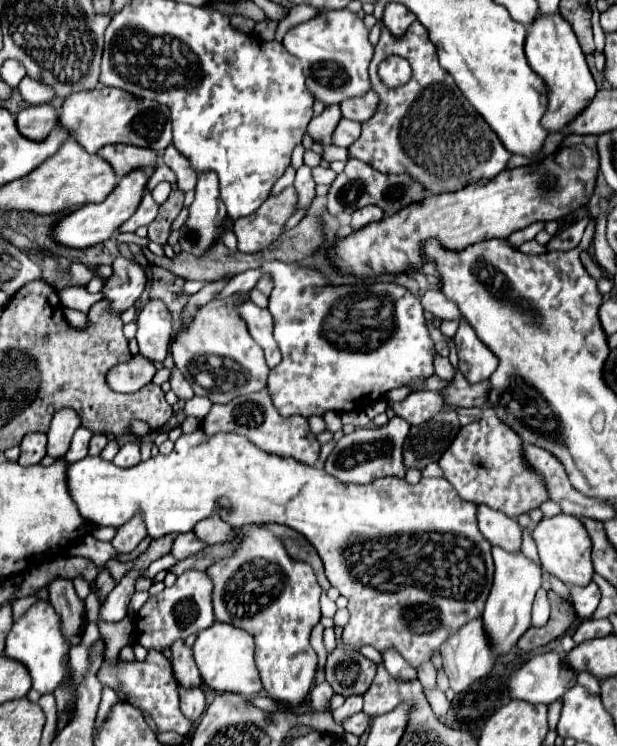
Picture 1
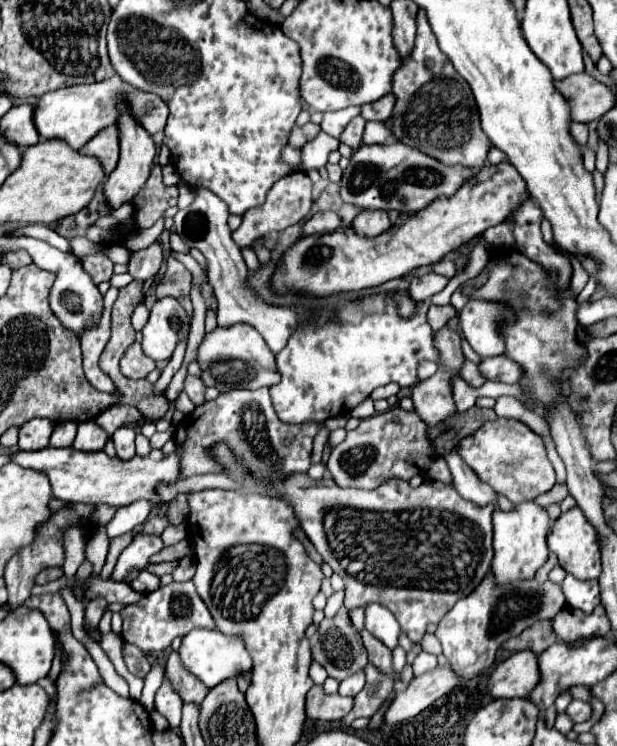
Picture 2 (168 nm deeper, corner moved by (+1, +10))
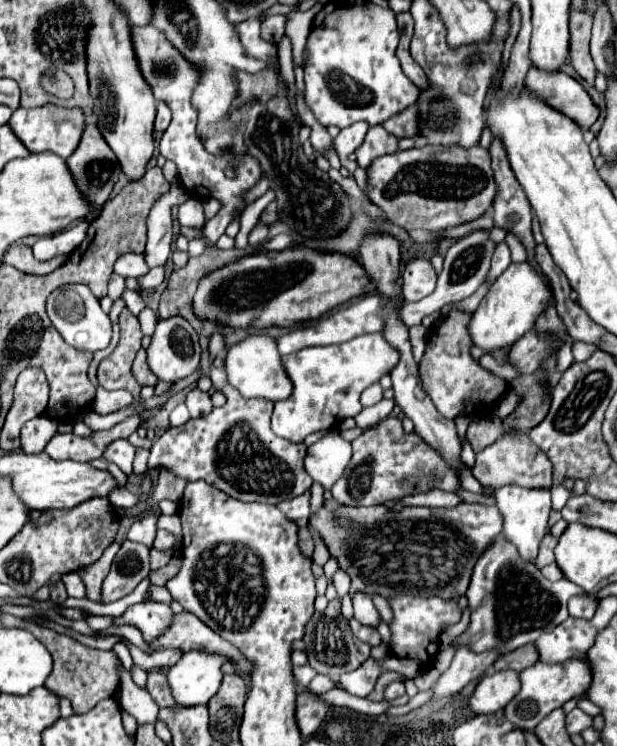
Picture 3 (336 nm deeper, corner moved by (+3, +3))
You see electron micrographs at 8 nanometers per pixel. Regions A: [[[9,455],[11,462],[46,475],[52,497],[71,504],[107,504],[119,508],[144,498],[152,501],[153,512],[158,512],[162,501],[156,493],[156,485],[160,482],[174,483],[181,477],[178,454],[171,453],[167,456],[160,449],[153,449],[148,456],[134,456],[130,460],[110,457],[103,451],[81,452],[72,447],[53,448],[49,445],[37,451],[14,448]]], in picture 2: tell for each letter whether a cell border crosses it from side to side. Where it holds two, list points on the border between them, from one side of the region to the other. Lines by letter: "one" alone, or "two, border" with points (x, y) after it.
A: one

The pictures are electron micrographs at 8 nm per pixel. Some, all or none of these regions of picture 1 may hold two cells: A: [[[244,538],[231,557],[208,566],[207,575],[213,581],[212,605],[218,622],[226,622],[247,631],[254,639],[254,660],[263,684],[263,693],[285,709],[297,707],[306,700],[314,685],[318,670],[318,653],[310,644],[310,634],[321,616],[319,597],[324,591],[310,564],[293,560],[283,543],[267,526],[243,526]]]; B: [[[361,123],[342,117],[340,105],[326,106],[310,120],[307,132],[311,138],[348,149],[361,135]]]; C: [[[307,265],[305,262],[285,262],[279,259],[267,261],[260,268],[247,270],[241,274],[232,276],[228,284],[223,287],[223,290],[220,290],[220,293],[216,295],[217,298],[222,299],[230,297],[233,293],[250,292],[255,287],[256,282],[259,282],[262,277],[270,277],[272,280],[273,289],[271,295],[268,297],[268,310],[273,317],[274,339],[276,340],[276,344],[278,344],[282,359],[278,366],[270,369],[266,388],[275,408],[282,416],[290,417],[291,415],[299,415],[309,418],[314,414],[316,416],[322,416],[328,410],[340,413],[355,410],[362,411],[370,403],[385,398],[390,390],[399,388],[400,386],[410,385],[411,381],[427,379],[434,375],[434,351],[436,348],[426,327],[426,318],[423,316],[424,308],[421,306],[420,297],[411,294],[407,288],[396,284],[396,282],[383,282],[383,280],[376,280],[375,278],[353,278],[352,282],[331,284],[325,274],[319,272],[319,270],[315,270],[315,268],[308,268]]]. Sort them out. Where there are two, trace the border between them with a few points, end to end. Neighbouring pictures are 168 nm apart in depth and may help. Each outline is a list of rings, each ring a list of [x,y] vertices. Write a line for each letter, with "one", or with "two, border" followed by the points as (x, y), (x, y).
A: one
B: two, border (341, 116), (331, 133), (332, 144)
C: one

